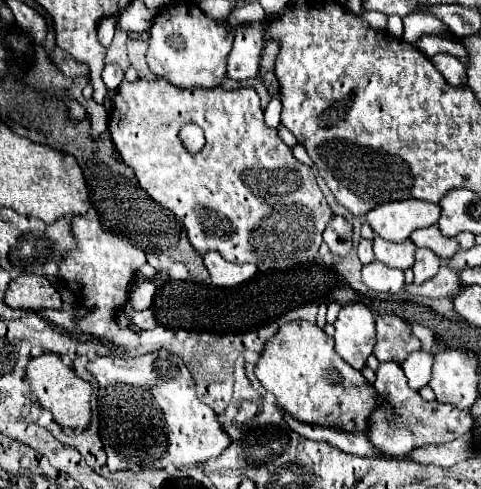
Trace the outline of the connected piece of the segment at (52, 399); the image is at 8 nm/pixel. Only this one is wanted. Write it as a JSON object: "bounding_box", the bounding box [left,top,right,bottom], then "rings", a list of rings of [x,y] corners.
{"bounding_box":[27,354,91,428],"rings":[[[41,354],[37,358],[31,358],[27,364],[27,378],[31,382],[31,388],[39,400],[39,404],[53,412],[53,418],[59,426],[69,428],[87,428],[91,422],[91,384],[81,380],[73,368],[65,366],[63,360],[57,354]]]}

